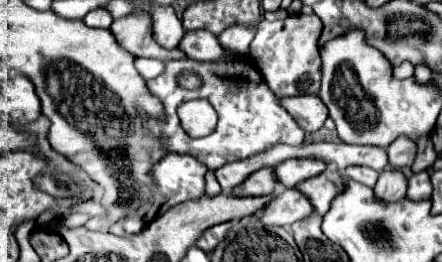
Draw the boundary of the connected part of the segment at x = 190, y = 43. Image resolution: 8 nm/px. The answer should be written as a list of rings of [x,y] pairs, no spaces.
[[[185,31],[179,49],[183,49],[185,55],[195,61],[213,63],[225,57],[225,49],[219,45],[217,37],[211,35],[209,31]]]

